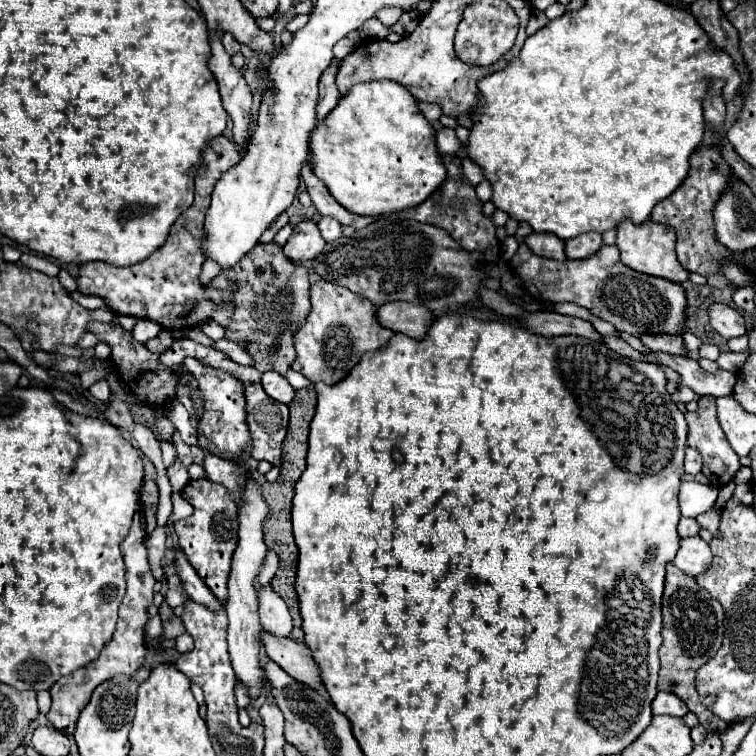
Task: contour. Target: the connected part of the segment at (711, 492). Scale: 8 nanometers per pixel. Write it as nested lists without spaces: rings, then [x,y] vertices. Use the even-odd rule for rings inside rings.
[[[683,480],[679,486],[679,510],[681,516],[697,516],[701,512],[707,512],[715,506],[717,500],[717,488],[711,484],[699,484],[699,482],[687,482]]]

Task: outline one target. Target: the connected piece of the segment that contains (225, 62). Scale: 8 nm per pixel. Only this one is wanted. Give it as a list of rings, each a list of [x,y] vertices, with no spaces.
[[[209,34],[209,46],[211,46],[211,56],[207,62],[209,70],[217,80],[223,108],[235,122],[233,140],[237,146],[245,148],[245,144],[249,142],[249,128],[251,128],[251,90],[241,70],[237,70],[231,64],[229,60],[231,56],[225,52],[219,36]]]

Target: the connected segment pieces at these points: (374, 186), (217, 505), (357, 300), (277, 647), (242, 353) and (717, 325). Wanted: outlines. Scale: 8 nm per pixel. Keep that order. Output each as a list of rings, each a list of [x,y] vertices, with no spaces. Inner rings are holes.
[[[391,80],[357,84],[343,94],[329,116],[325,116],[325,120],[317,120],[317,126],[311,130],[311,168],[313,174],[327,186],[331,196],[349,212],[359,216],[399,212],[427,200],[427,196],[433,194],[447,176],[447,170],[437,154],[433,134],[433,126],[417,108],[417,100],[409,96],[409,90],[401,88],[401,84],[393,84]]]
[[[191,480],[181,496],[193,506],[193,514],[189,518],[175,522],[175,532],[179,538],[179,548],[185,552],[191,566],[197,570],[201,580],[209,586],[209,590],[215,594],[215,598],[225,604],[227,594],[227,578],[231,572],[231,558],[237,548],[237,506],[231,500],[225,486],[215,484],[211,480]]]
[[[319,280],[311,284],[309,290],[311,298],[311,312],[305,320],[305,324],[295,332],[295,360],[291,368],[295,372],[301,372],[305,378],[309,378],[313,384],[325,382],[325,384],[337,384],[351,372],[351,368],[361,360],[361,356],[367,350],[381,348],[389,342],[393,336],[391,330],[383,328],[377,322],[377,306],[371,300],[365,300],[363,296],[357,296],[349,292],[347,288],[341,288],[337,284],[329,284],[327,280]],[[337,356],[341,362],[341,368],[329,368],[327,358]]]
[[[261,630],[261,640],[267,656],[277,662],[289,676],[309,684],[311,688],[321,686],[317,664],[305,644],[295,642],[293,638],[277,638],[265,630]]]
[[[223,338],[223,340],[215,342],[215,348],[221,350],[221,352],[225,352],[225,354],[229,354],[231,360],[235,360],[235,362],[241,364],[241,366],[253,366],[251,354],[249,354],[245,348],[241,348],[237,342],[233,342],[233,340],[225,340],[225,338]]]
[[[713,304],[709,308],[709,318],[711,318],[711,326],[727,340],[747,334],[743,316],[725,304]]]

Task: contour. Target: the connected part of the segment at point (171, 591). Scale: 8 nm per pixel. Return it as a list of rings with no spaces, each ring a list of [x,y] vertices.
[[[177,574],[169,576],[169,578],[167,578],[167,594],[165,594],[165,602],[167,602],[171,608],[175,608],[175,606],[183,604],[185,600],[187,600],[187,594],[185,594],[181,582],[179,582],[179,576],[177,576]]]

